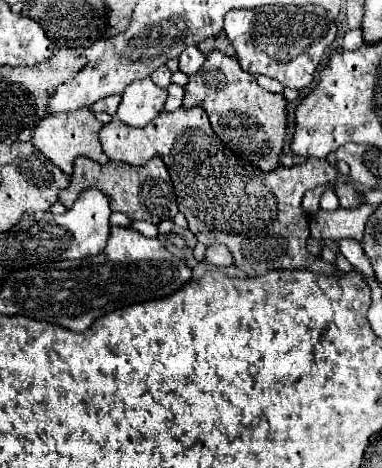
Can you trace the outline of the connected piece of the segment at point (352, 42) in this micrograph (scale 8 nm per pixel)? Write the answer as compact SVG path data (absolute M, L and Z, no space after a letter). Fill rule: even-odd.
M361 28L357 30L349 30L343 38L343 48L345 50L357 50L359 46L363 44L363 38L361 38Z

